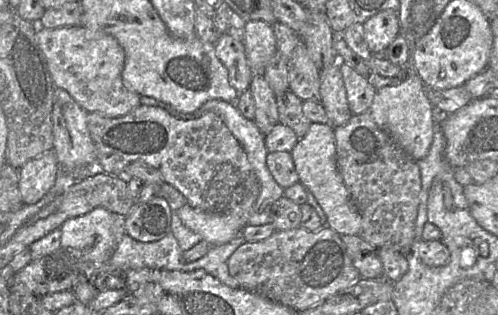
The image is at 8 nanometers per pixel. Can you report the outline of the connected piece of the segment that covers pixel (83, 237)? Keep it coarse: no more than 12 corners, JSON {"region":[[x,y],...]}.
{"region":[[96,207],[61,226],[61,248],[105,265],[126,234],[123,218]]}

